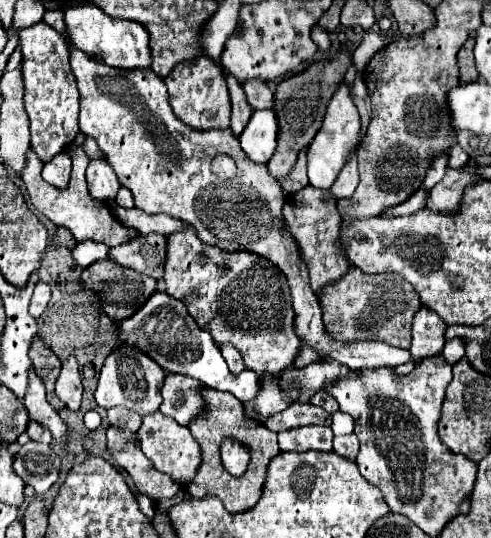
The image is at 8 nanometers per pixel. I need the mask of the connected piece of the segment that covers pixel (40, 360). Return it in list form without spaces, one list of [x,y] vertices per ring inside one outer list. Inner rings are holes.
[[[35,338],[35,342],[31,344],[29,356],[33,360],[35,372],[39,374],[39,378],[43,380],[43,384],[47,388],[47,402],[55,410],[61,410],[65,404],[55,396],[55,380],[57,380],[57,376],[61,372],[61,360],[39,338]]]

